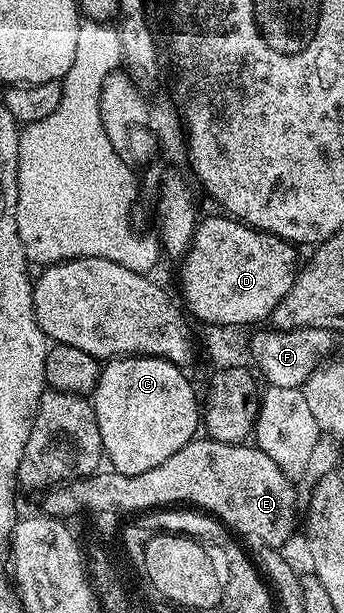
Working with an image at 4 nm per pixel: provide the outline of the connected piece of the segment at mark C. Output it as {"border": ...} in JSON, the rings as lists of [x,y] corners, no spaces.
{"border":[[[129,356],[114,358],[101,365],[98,384],[90,395],[90,401],[98,420],[98,432],[102,436],[107,461],[112,461],[111,469],[115,473],[138,476],[138,472],[158,468],[158,464],[174,456],[178,448],[197,437],[202,426],[202,406],[198,398],[196,402],[196,390],[184,373],[181,367],[167,362],[165,358]]]}

